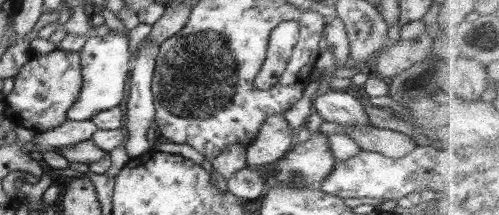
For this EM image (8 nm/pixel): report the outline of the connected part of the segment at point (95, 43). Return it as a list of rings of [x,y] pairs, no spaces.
[[[110,31],[105,36],[90,36],[84,47],[79,50],[82,75],[82,88],[79,100],[68,110],[67,118],[84,121],[108,111],[124,100],[128,74],[132,69],[130,62],[130,38],[126,34]]]

